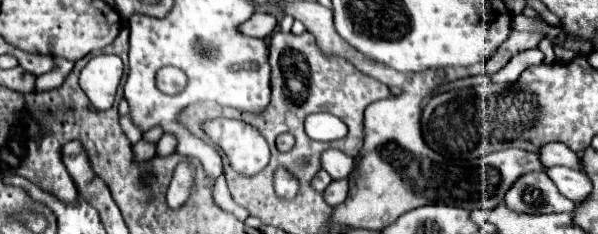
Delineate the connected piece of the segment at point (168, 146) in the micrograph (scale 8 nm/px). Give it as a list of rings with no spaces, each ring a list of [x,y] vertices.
[[[164,134],[158,144],[156,144],[156,156],[168,156],[174,152],[174,146],[176,146],[176,138]]]

